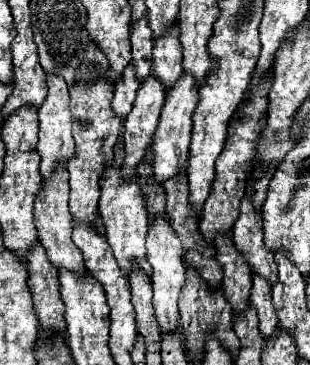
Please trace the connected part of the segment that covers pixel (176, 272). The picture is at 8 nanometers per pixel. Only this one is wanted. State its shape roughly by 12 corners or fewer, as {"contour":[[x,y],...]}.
{"contour":[[167,214],[149,222],[147,262],[161,332],[179,326],[183,248]]}

